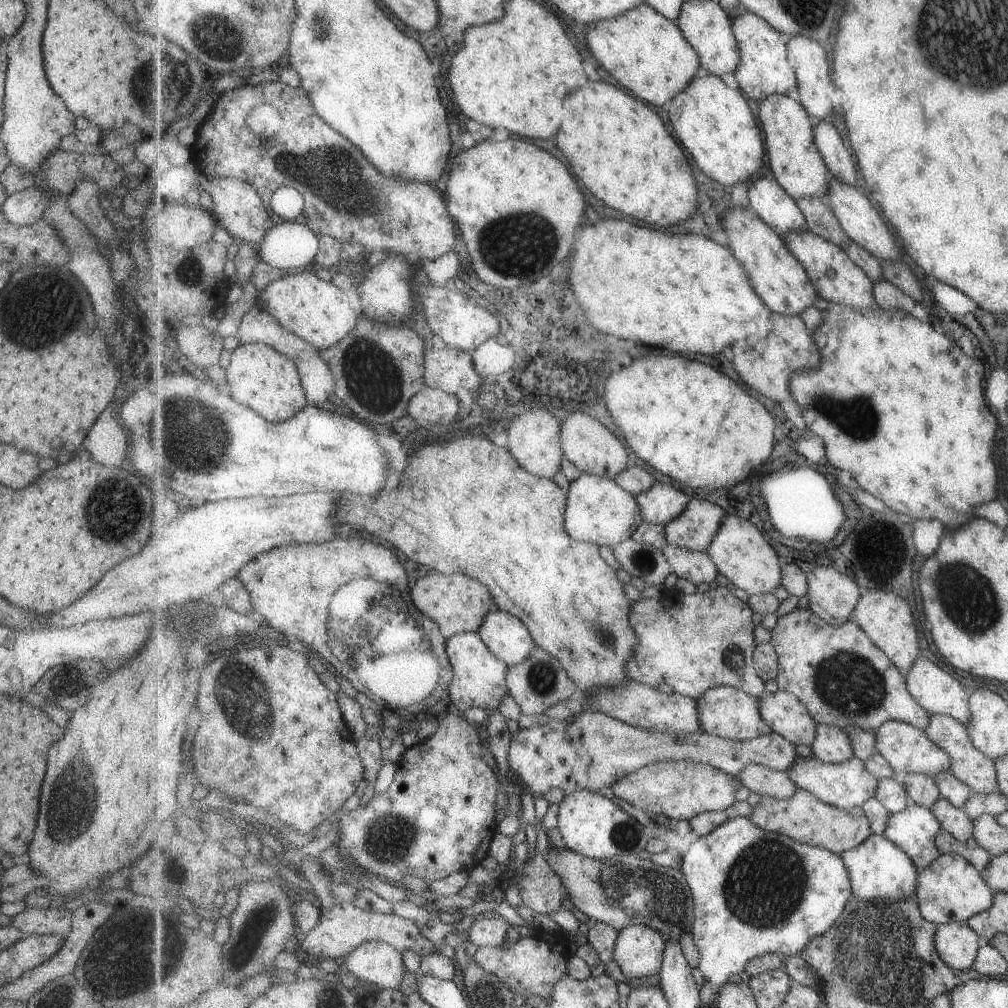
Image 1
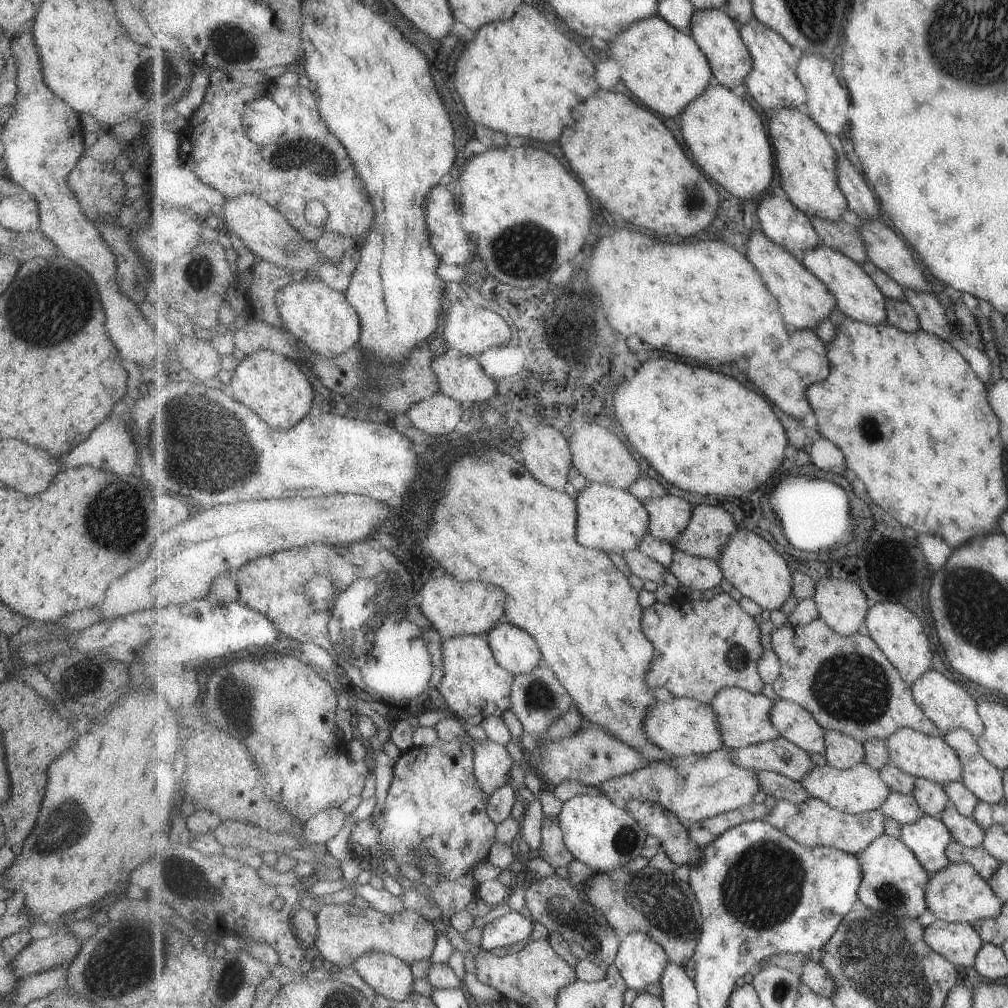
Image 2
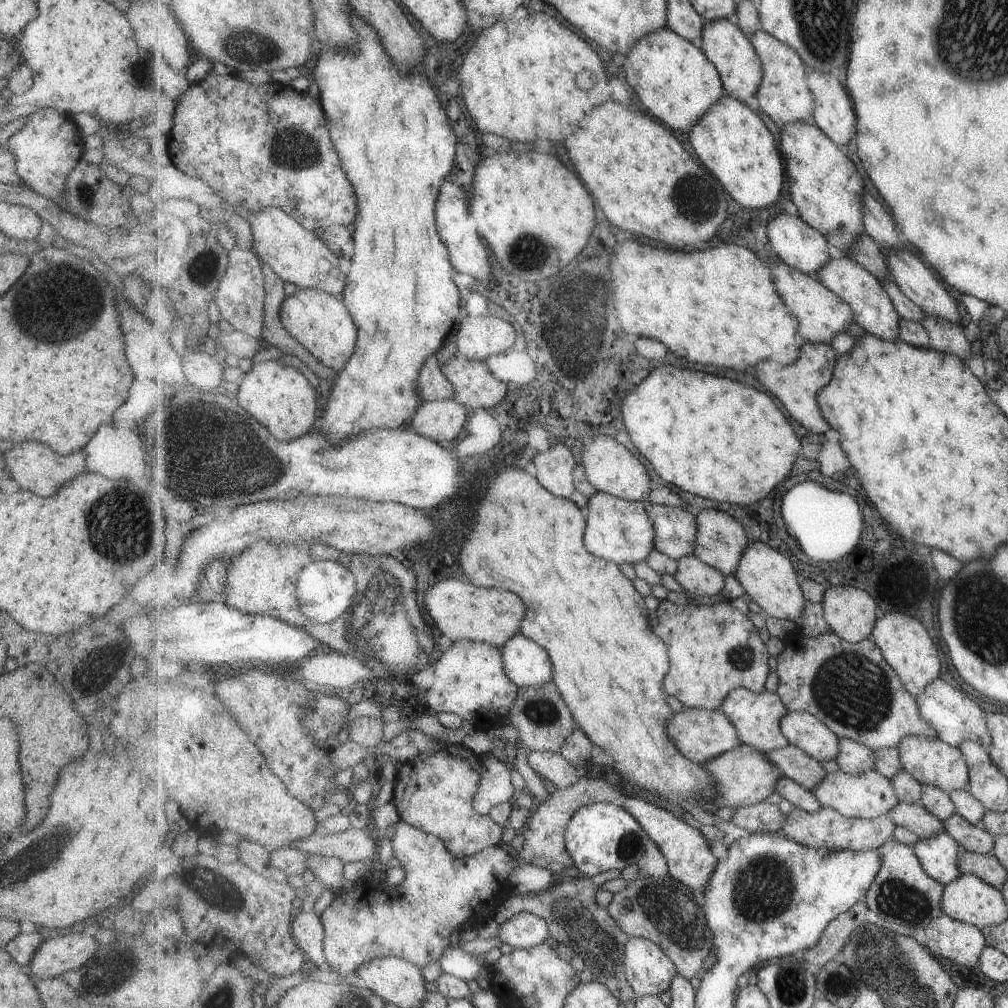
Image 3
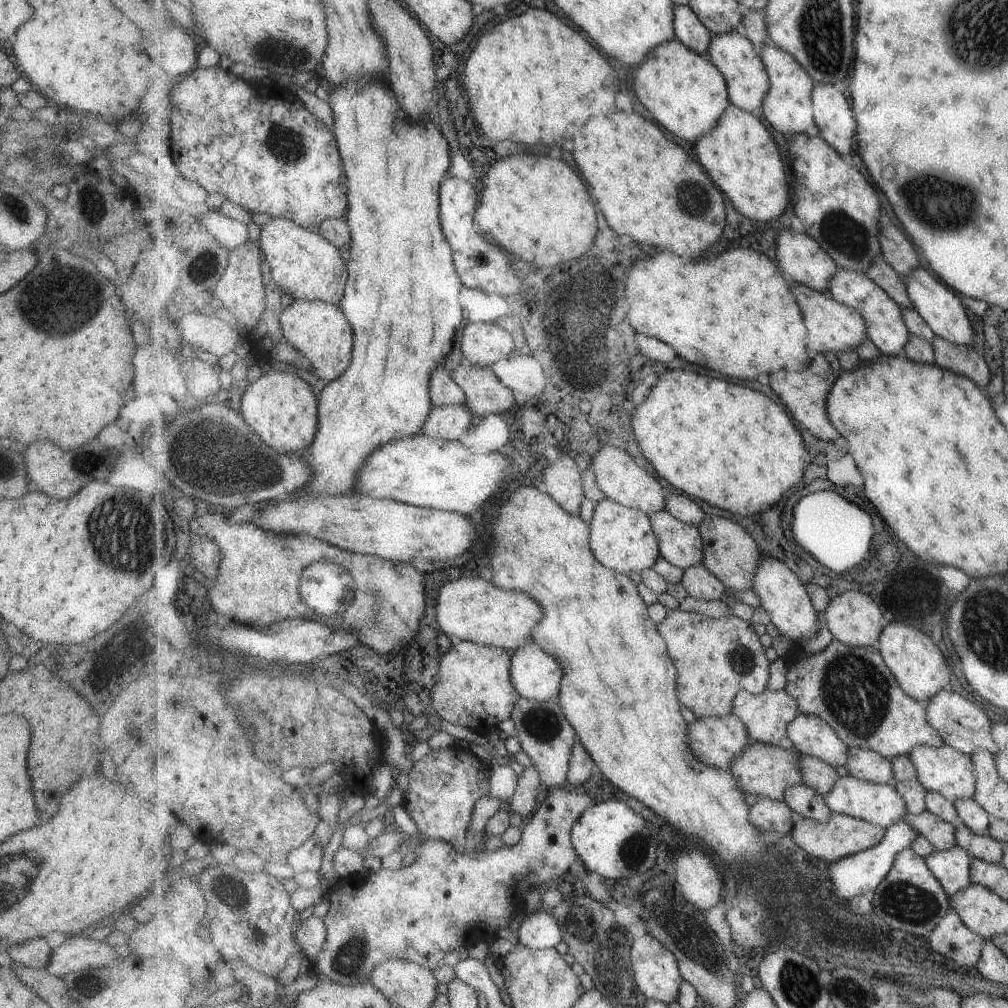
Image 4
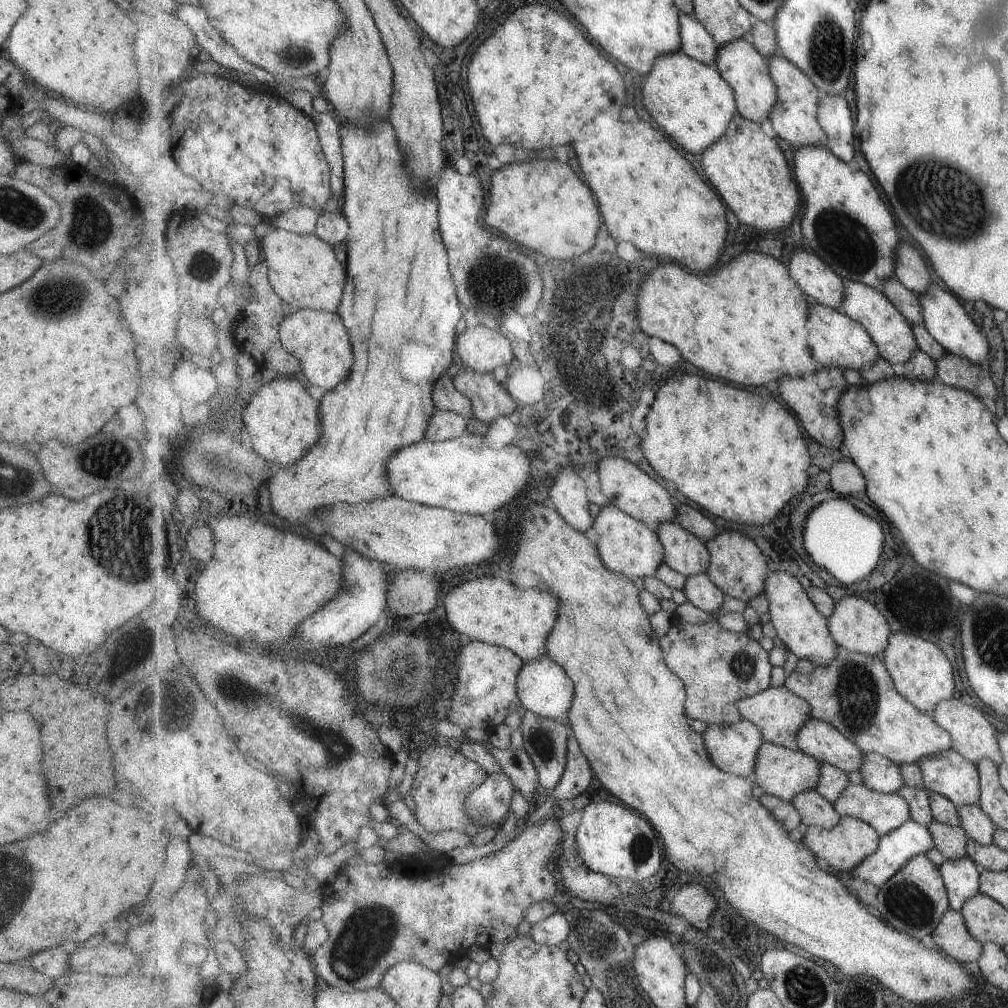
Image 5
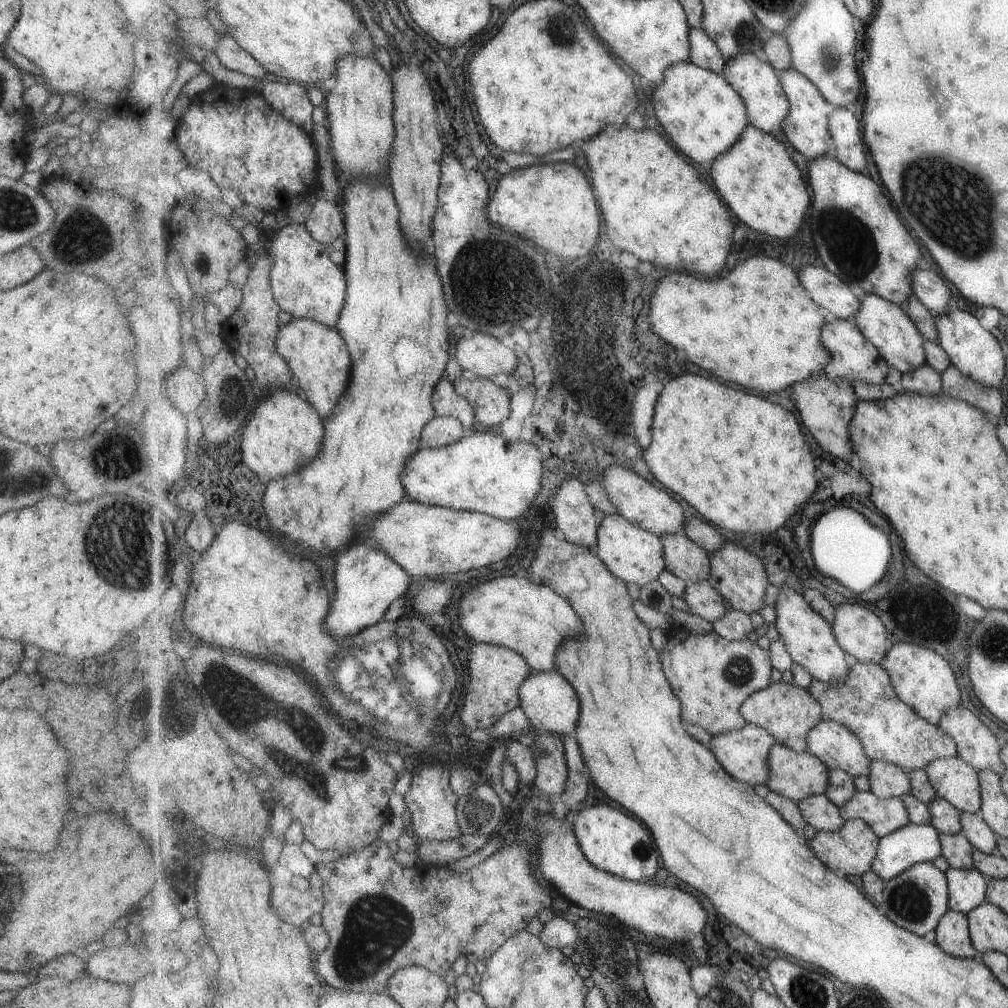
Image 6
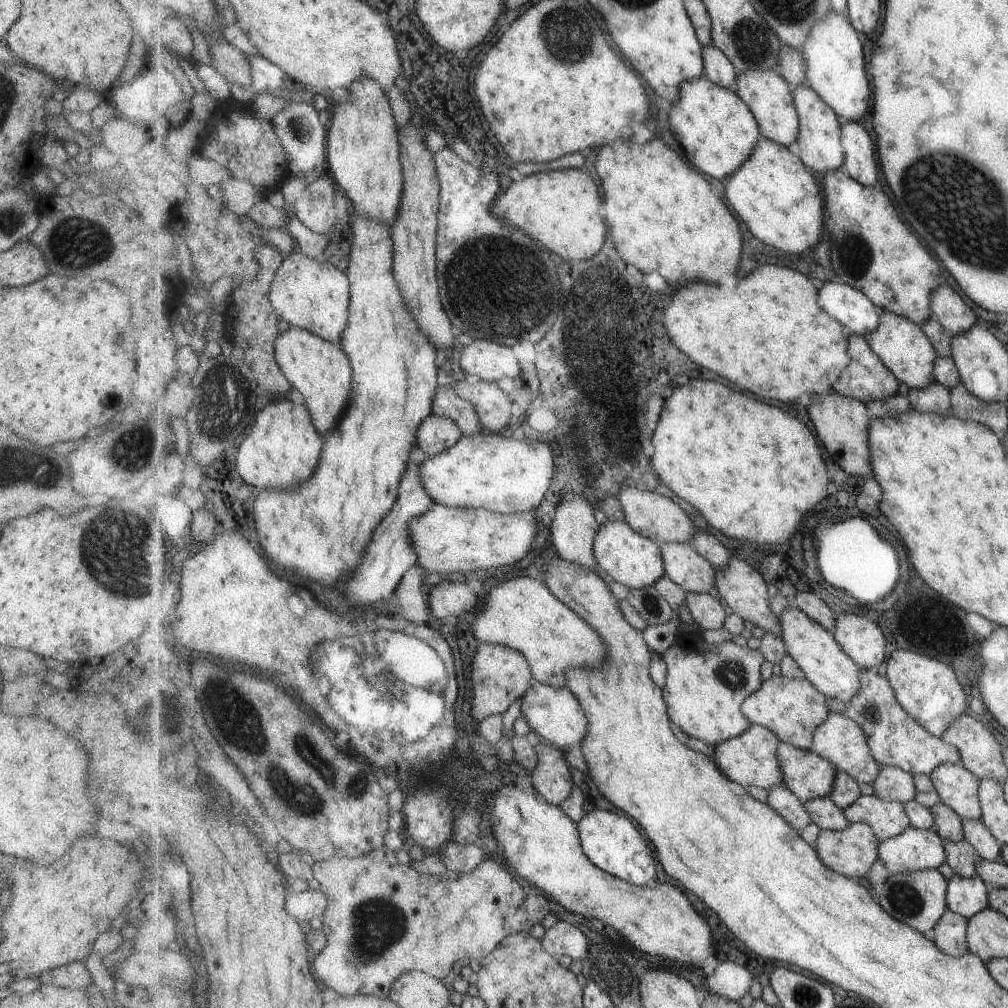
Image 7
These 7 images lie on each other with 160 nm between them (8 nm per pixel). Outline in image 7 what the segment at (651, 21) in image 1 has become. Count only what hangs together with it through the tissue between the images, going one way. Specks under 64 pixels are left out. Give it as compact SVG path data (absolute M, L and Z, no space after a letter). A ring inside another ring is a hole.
M704 74L679 84L680 103L666 105L672 134L685 148L687 158L693 160L705 174L722 184L747 159L762 139L760 124L749 105L736 93L735 88L722 87Z

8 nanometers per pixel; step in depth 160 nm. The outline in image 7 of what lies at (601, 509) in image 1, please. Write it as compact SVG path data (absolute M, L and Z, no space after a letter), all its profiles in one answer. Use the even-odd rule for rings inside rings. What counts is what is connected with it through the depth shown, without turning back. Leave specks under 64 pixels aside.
M607 521L600 526L594 547L598 569L613 576L630 590L653 586L666 574L661 543L633 530L626 521Z

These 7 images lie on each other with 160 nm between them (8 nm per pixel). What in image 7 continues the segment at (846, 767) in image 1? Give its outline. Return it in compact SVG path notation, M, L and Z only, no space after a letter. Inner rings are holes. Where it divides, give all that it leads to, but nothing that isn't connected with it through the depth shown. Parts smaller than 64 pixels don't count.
M876 794L861 795L844 813L851 823L869 823L881 842L912 826L905 803L887 802Z

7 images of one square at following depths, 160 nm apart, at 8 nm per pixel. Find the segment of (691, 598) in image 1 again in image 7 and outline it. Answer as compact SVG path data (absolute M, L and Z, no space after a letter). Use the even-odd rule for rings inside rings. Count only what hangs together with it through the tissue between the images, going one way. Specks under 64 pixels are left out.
M687 634L676 640L661 657L667 664L663 689L670 719L687 735L715 748L754 725L742 712L742 704L765 682L761 666L766 658L760 648L739 646L733 640L712 645L699 634Z

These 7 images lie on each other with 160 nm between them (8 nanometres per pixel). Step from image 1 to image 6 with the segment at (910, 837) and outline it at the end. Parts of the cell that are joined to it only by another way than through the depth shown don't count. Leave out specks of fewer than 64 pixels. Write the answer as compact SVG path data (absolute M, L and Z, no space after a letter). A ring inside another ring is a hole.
M950 867L946 872L950 892L950 909L967 914L983 902L989 879L977 869Z

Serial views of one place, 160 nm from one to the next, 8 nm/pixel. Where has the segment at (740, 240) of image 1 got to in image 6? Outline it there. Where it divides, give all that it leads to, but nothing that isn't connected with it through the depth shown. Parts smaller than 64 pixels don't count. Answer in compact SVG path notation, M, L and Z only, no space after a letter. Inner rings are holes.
M830 316L829 321L823 327L821 338L825 340L826 348L831 348L831 362L824 368L824 374L829 378L847 379L849 382L863 380L869 384L881 384L887 378L890 366L888 360L881 354L880 349L864 335L864 332L861 332L854 320Z

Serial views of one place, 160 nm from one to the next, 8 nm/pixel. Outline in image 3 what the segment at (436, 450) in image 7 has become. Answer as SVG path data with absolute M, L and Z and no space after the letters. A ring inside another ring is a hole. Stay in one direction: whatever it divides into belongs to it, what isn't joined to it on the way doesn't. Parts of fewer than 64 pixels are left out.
M453 399L421 404L411 422L415 432L440 444L454 445L464 434L469 407Z

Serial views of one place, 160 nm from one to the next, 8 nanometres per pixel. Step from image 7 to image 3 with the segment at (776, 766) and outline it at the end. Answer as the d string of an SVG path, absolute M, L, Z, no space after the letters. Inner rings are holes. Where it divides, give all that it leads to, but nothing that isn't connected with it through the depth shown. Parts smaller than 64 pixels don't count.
M684 707L673 715L669 723L669 736L677 748L694 763L704 764L705 761L723 755L724 752L738 747L742 742L736 724L720 708L717 710Z

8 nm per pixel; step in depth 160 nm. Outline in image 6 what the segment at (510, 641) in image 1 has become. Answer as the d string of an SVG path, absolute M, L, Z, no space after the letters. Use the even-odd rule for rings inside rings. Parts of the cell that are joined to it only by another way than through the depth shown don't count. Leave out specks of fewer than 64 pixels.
M532 672L520 688L520 706L533 724L532 733L559 733L564 736L576 730L581 714L581 704L575 687L559 672Z

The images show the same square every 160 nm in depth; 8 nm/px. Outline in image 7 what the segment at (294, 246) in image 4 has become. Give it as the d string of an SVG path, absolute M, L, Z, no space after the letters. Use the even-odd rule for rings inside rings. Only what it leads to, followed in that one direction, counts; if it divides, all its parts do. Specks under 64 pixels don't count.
M296 247L276 271L271 301L275 311L292 327L303 328L321 339L341 342L349 322L351 284L349 276L329 262L317 262Z

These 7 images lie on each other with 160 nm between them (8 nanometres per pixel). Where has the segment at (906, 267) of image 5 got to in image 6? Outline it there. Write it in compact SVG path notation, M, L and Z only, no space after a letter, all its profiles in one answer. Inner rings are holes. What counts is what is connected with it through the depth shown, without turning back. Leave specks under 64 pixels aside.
M928 266L916 268L912 278L913 292L935 316L946 313L954 304L949 284Z

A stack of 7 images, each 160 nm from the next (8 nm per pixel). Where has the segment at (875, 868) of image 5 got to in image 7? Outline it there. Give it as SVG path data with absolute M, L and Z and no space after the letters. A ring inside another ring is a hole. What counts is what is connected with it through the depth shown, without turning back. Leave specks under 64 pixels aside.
M913 826L900 835L881 842L878 855L891 874L939 868L943 862L948 860L945 840L935 829L923 830Z

